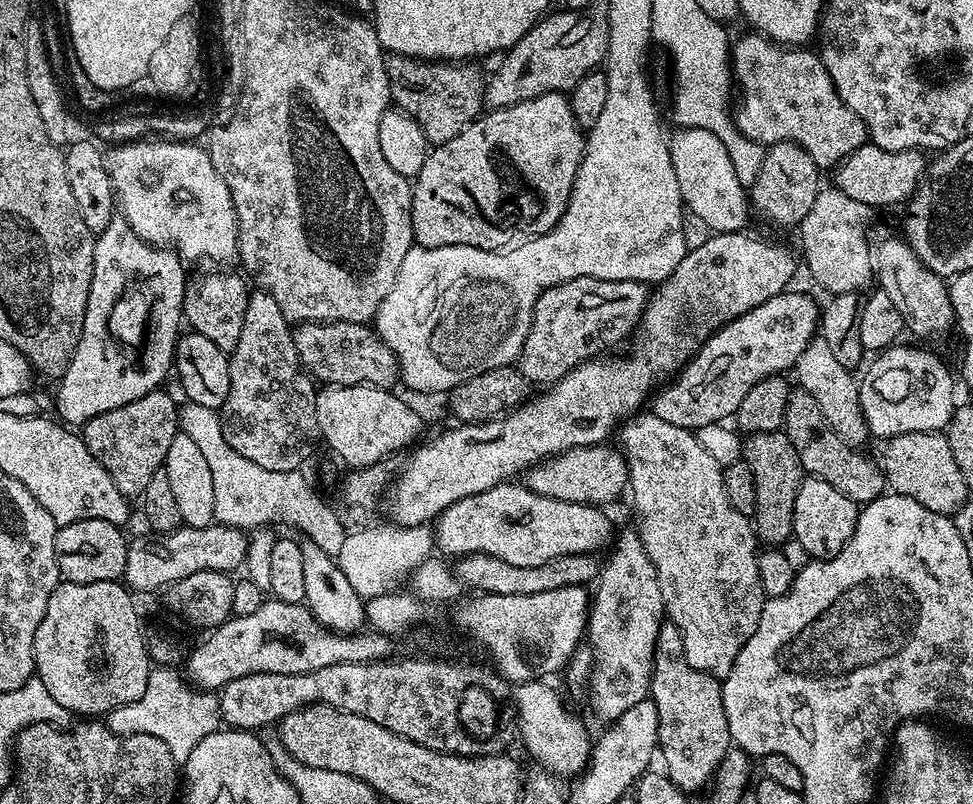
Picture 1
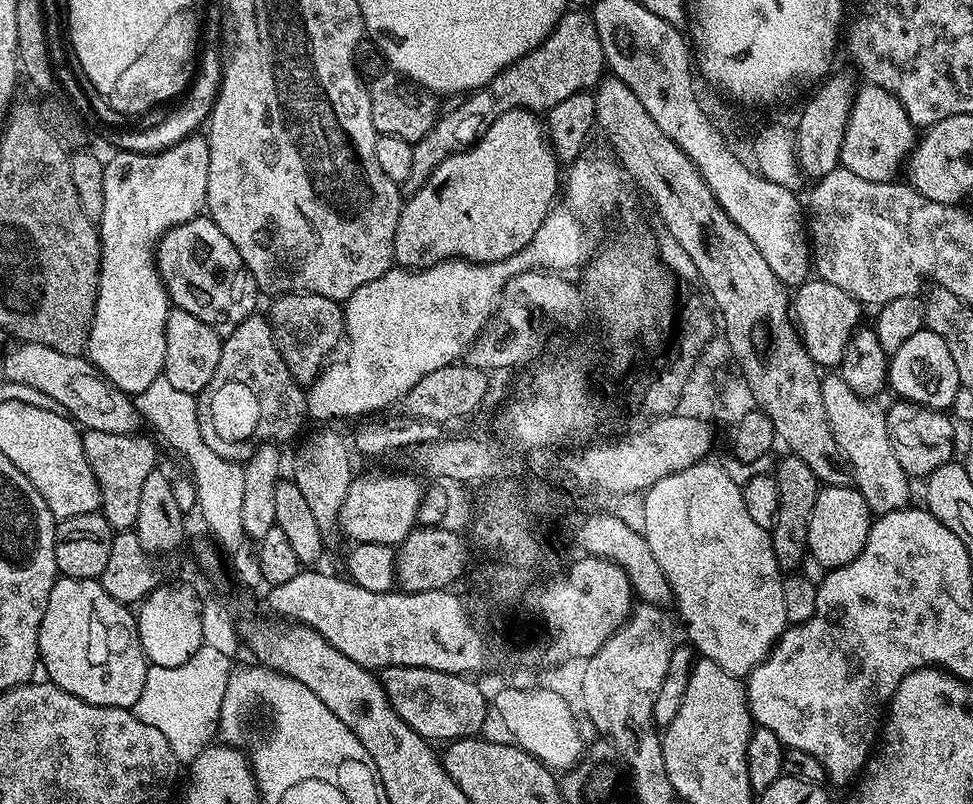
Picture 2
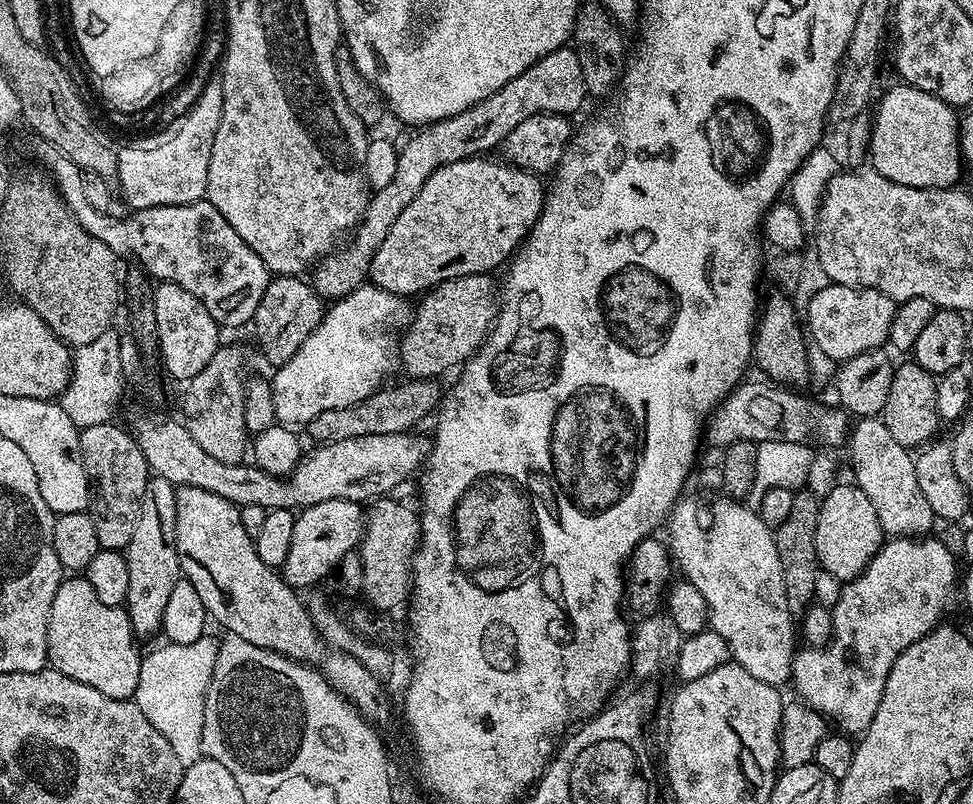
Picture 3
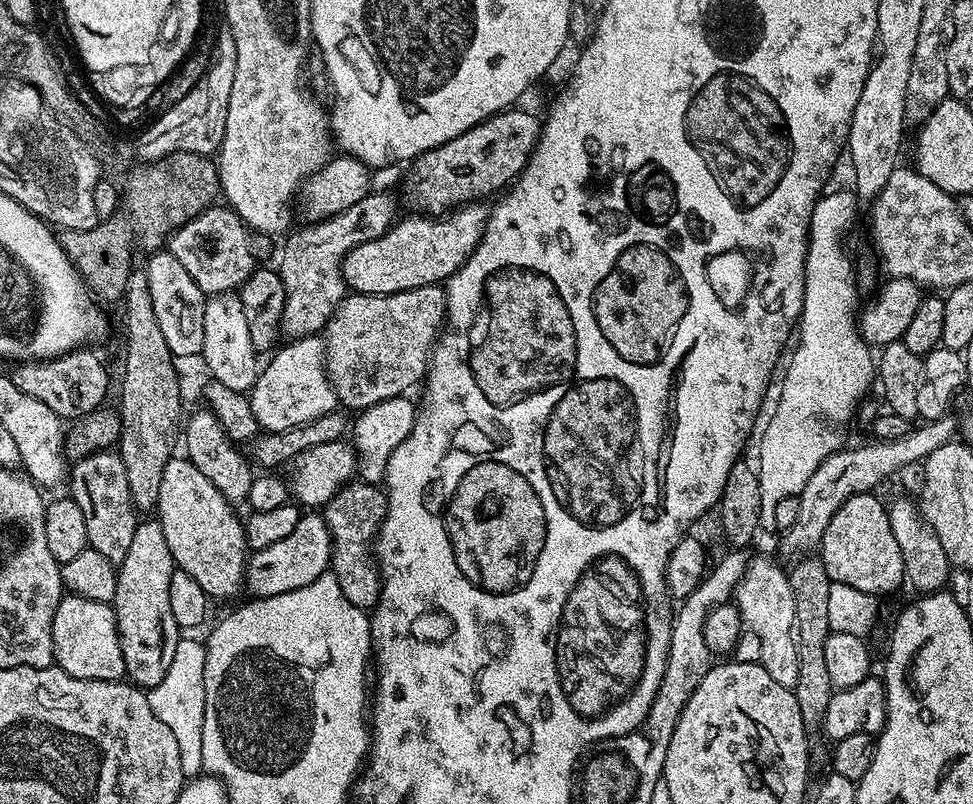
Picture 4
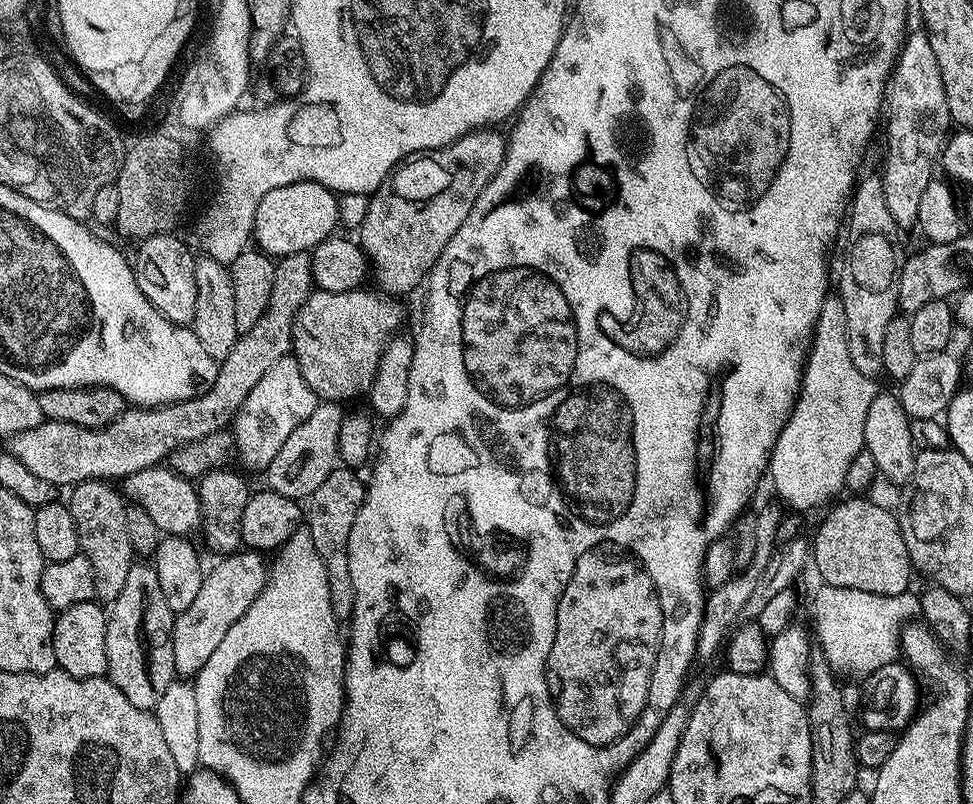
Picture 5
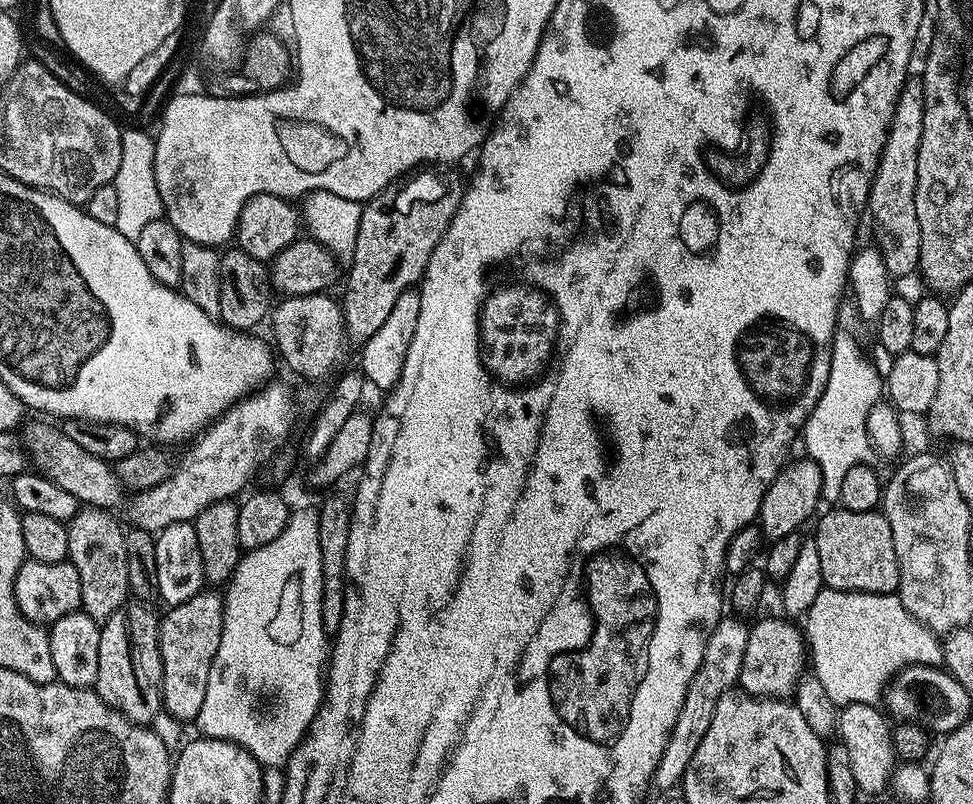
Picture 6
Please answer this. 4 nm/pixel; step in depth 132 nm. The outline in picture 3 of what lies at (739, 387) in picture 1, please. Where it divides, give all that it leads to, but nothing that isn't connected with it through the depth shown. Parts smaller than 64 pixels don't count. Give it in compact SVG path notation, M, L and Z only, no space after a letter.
M829 282L825 288L818 290L818 294L812 296L806 306L806 332L820 352L829 356L833 362L843 362L866 350L884 348L888 344L896 305L895 300L878 290Z

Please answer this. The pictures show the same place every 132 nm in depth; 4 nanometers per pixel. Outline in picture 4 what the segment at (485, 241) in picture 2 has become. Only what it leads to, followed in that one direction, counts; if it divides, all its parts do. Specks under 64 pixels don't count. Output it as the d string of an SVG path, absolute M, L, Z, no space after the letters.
M473 202L470 204L462 204L459 208L455 209L451 214L444 214L437 218L432 214L408 214L408 216L403 220L403 218L397 219L393 223L392 227L388 229L386 234L382 234L382 238L374 238L370 242L362 242L362 246L354 246L354 250L350 250L346 254L344 259L344 282L345 285L353 293L362 295L362 296L381 296L382 294L398 294L399 292L405 292L406 290L414 290L418 286L426 286L427 284L438 284L443 285L447 280L453 276L456 271L464 265L464 263L470 258L470 254L478 246L478 242L482 238L484 233L484 227L488 221L489 209L485 207L483 203Z

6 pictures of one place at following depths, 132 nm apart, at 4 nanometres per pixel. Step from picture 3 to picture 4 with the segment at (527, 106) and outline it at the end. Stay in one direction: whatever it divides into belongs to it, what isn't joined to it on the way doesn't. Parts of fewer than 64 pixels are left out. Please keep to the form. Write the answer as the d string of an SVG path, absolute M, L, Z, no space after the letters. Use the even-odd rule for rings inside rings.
M369 191L362 202L354 202L342 214L334 214L325 220L305 223L287 237L280 252L278 271L286 294L282 310L280 331L289 341L323 333L326 322L346 295L344 259L354 246L382 238L397 219L396 200L393 193ZM297 231L297 232L296 232ZM296 232L296 233L295 233ZM293 235L293 236L292 236ZM292 236L292 237L291 237Z

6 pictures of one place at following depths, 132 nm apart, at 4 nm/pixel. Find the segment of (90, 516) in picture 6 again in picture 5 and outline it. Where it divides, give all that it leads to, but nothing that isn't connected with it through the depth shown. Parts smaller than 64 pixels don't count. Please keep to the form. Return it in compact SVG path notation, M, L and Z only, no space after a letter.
M87 480L71 489L72 497L66 500L70 514L74 518L74 526L78 526L78 542L80 552L90 562L90 570L94 572L94 590L96 600L111 602L122 594L122 586L126 583L126 574L130 574L130 566L134 563L134 553L130 546L130 537L126 530L126 500L119 491L116 492L107 480Z

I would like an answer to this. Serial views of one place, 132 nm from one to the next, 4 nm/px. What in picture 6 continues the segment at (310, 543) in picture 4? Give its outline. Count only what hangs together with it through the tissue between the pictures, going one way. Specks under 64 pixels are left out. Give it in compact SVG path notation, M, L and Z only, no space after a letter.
M202 590L194 594L190 602L171 605L167 611L158 620L162 658L162 708L175 720L192 722L198 710L202 710L202 701L206 698L206 682L210 682L210 666L214 662L214 654L218 654L224 601L219 591Z

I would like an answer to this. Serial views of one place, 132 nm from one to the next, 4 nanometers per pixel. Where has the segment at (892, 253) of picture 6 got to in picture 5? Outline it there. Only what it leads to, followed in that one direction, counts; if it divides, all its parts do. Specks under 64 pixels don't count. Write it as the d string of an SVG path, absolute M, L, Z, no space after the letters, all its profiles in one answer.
M923 30L917 32L909 31L904 37L903 44L900 45L900 55L896 58L896 67L892 70L892 75L888 81L886 89L886 120L888 116L888 126L883 127L882 136L884 132L884 172L882 171L882 179L884 181L884 197L886 198L886 207L890 210L890 214L894 218L894 222L900 225L901 229L908 230L908 227L915 225L916 215L918 214L918 202L921 201L922 194L925 193L927 184L934 179L934 172L932 172L932 163L939 161L942 156L942 149L946 143L946 137L949 135L950 127L953 123L952 115L948 109L946 102L946 86L942 86L942 66L938 66L938 58L934 54L934 49L930 47L930 38L928 33Z

